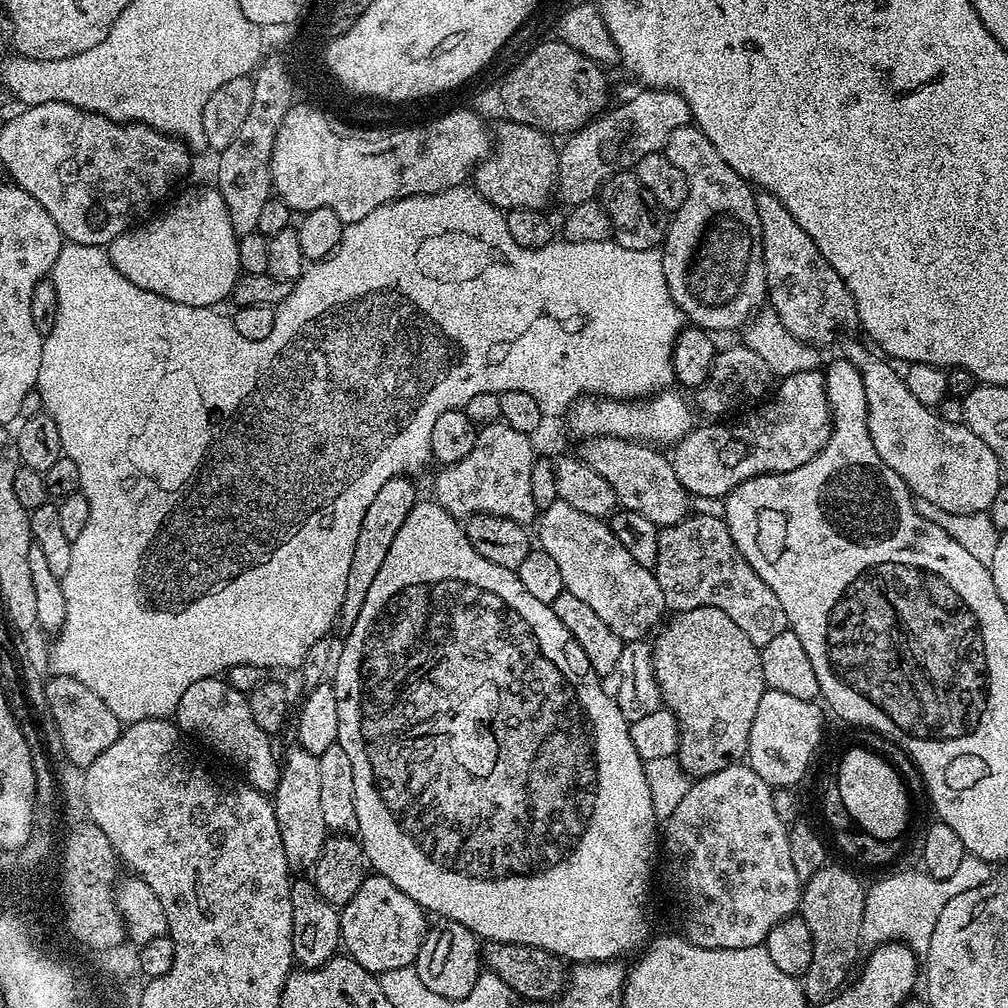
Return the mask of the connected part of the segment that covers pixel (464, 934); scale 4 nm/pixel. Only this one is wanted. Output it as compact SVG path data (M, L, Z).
M437 919L424 935L414 967L426 990L447 1000L466 998L466 994L474 990L474 982L482 971L482 948L478 943L478 937L458 922Z

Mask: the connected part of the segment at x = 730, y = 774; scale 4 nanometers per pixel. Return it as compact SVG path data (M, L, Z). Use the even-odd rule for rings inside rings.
M737 762L726 766L722 770L718 770L714 774L709 776L701 776L695 782L689 783L688 789L686 790L686 798L682 798L682 802L674 810L674 814L670 814L670 818L663 825L662 836L664 832L664 869L659 869L658 880L664 883L664 896L668 899L668 908L672 911L672 916L676 919L679 935L683 936L685 940L690 941L694 946L702 946L703 948L758 948L763 945L764 941L767 940L770 930L774 930L774 926L778 926L778 922L785 920L787 916L793 915L799 909L800 906L800 893L802 891L802 882L798 878L798 874L794 870L794 861L790 858L790 842L788 841L788 829L789 825L782 822L781 818L778 818L777 811L774 810L774 798L773 787L768 785L755 773L754 769L750 768L747 763Z

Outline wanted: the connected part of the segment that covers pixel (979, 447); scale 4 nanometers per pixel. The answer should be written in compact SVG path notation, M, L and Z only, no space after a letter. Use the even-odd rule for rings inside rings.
M852 340L845 346L842 356L862 374L862 386L866 389L862 407L868 419L870 442L874 442L878 458L906 482L908 491L917 501L954 514L987 512L1002 487L1002 465L994 450L964 423L942 422L939 411L922 406L922 402L906 390L903 375L895 372L883 355L872 352Z

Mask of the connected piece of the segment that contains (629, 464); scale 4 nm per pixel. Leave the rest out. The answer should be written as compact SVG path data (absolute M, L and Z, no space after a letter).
M595 436L579 445L578 455L590 470L598 470L606 482L610 482L610 490L614 490L616 503L621 509L642 514L642 518L650 518L657 529L674 526L682 522L690 514L690 497L688 491L678 482L678 474L674 474L674 466L663 451L649 446L647 443L623 440L622 437Z

